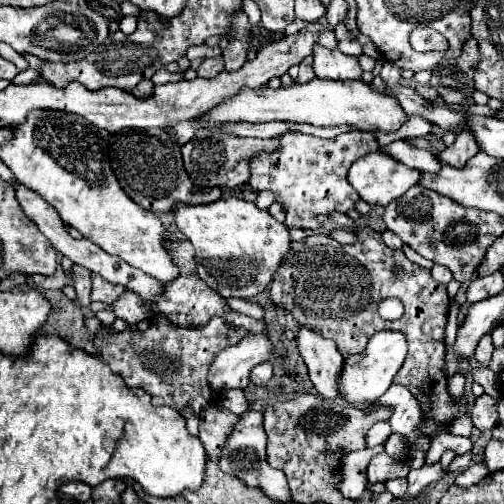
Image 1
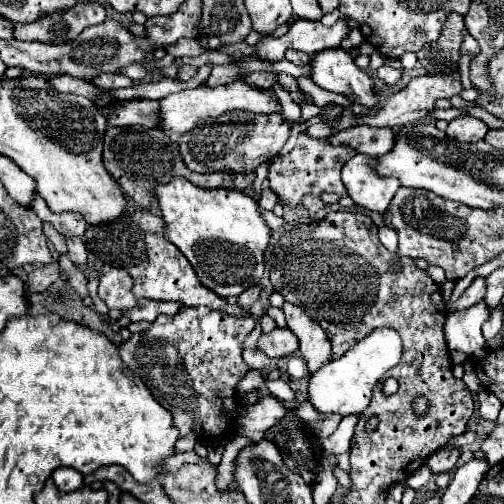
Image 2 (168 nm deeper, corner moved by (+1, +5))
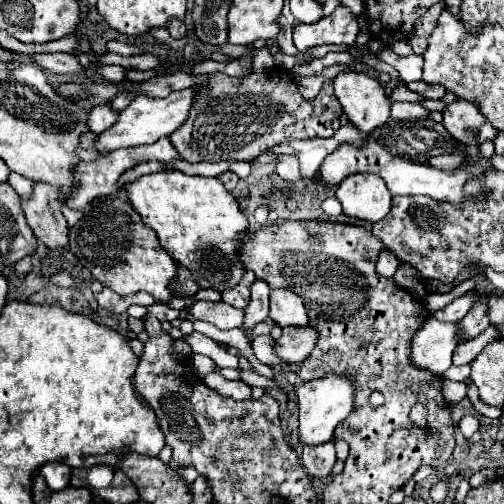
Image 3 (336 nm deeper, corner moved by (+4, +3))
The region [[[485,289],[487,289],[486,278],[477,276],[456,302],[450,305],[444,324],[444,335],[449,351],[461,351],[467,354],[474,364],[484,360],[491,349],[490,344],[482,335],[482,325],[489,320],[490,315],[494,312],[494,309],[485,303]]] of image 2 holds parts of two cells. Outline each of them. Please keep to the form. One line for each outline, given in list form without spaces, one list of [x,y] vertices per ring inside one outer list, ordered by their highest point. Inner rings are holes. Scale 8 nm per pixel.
[[[477,276],[456,302],[450,305],[449,310],[456,312],[463,311],[465,308],[471,308],[473,304],[477,304],[479,300],[484,299],[485,289],[487,289],[486,278]]]
[[[485,299],[463,311],[448,310],[444,324],[444,335],[449,351],[461,351],[473,363],[484,360],[491,349],[482,335],[482,325],[489,320],[494,309],[488,307]]]

